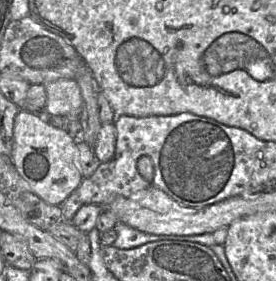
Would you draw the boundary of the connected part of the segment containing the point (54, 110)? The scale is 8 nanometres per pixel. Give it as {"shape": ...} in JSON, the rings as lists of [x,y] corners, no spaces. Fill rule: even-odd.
{"shape":[[[58,79],[44,84],[46,90],[46,105],[44,113],[47,117],[62,117],[68,119],[79,119],[82,112],[81,90],[74,79]]]}

